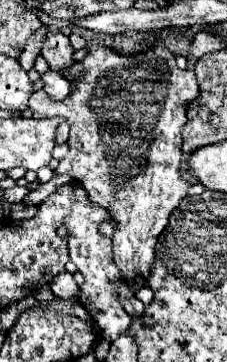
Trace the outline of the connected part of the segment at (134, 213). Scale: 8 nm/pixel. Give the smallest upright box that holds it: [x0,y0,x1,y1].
[30,45,200,279]

